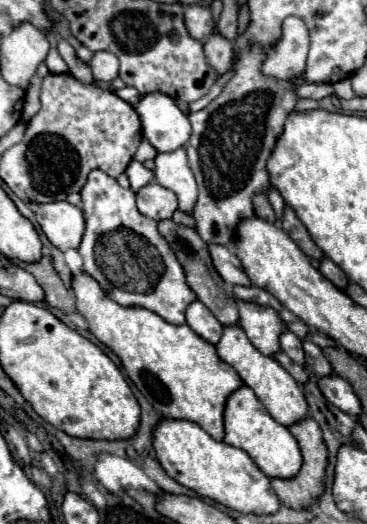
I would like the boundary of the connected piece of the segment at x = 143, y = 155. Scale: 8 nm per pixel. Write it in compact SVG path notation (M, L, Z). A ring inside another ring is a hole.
M144 140L144 142L138 146L138 150L136 150L136 154L134 154L134 160L146 162L146 160L152 160L152 158L156 158L156 150L150 146L148 140Z

